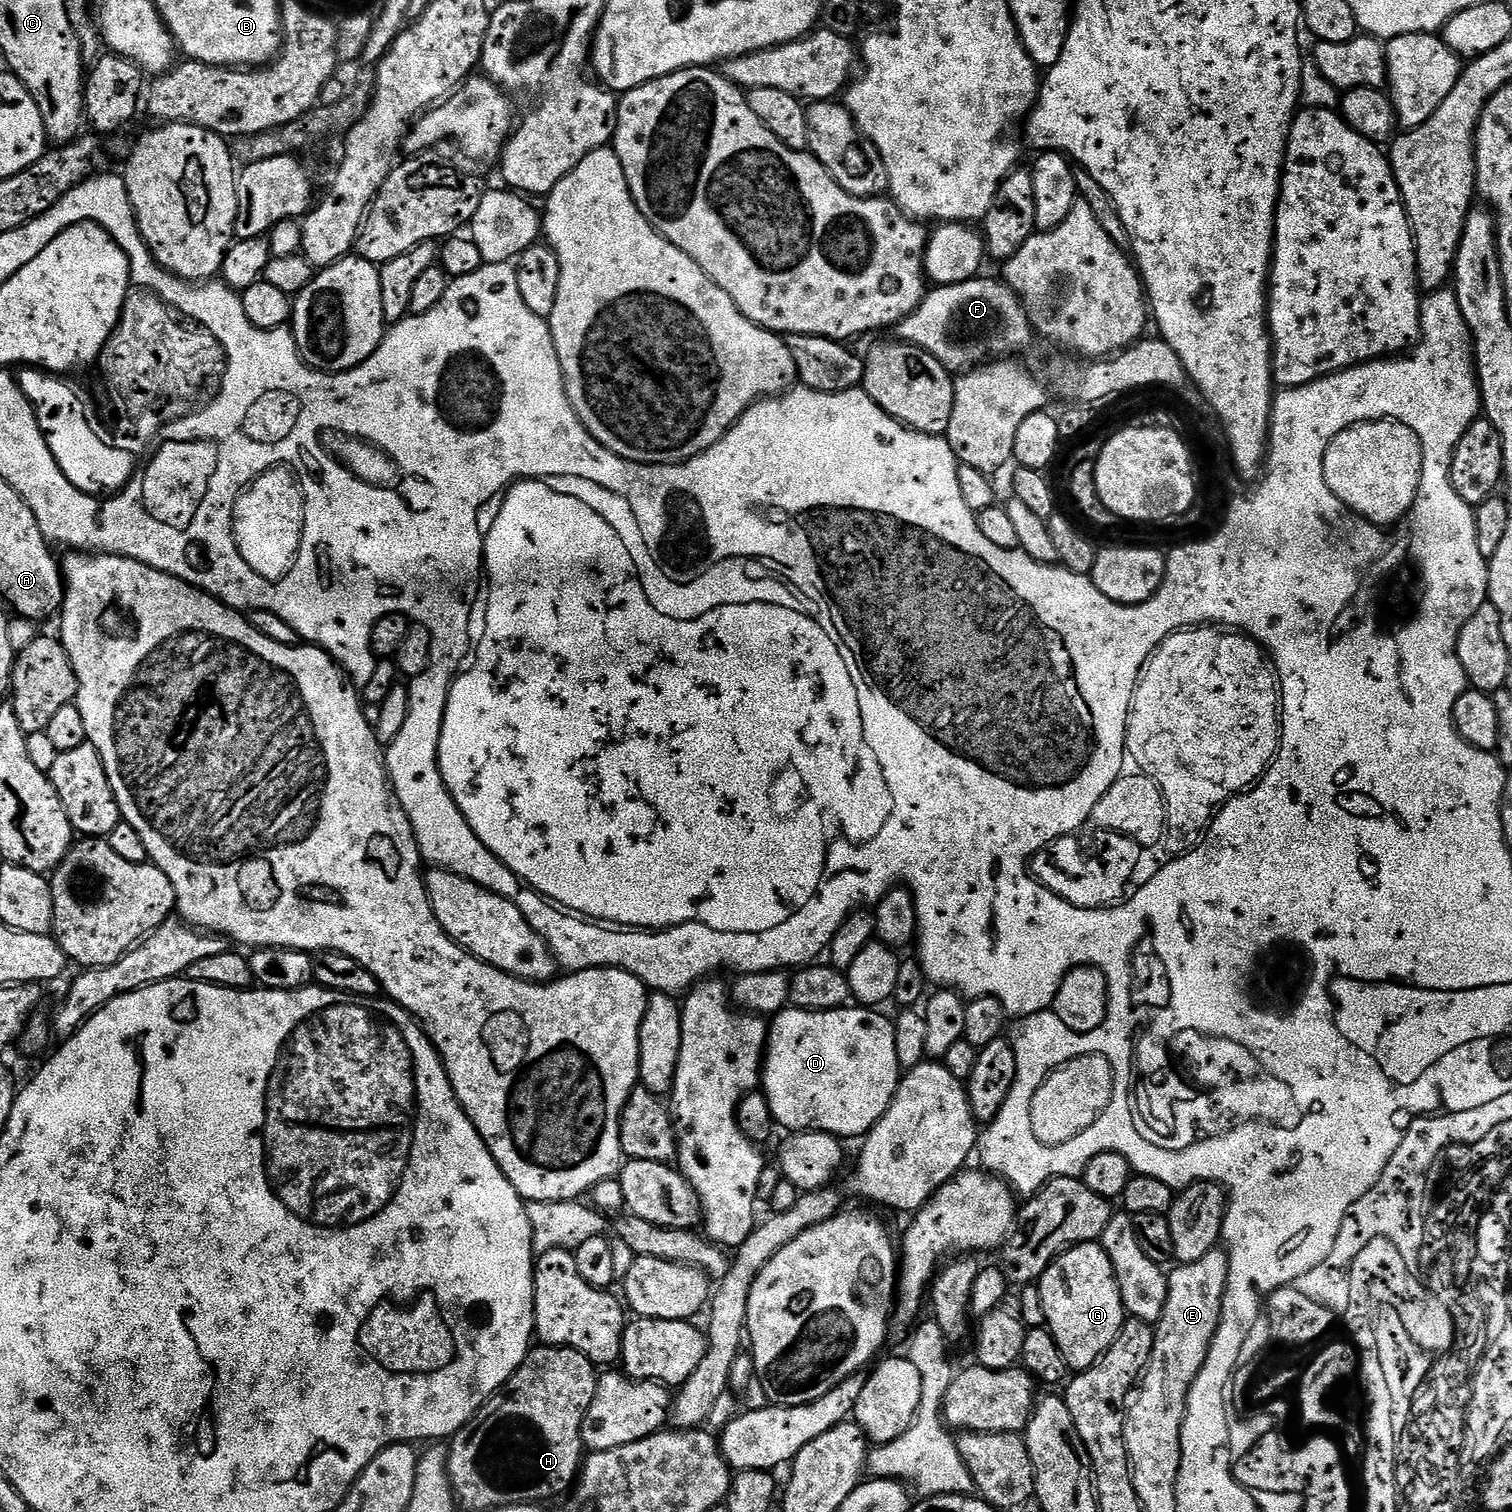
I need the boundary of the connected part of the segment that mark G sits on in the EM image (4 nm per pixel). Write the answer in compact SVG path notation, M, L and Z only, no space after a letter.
M1099 1243L1077 1244L1060 1253L1040 1275L1038 1287L1046 1310L1046 1327L1051 1332L1062 1358L1073 1373L1085 1372L1099 1362L1118 1338L1126 1319L1122 1294L1114 1278L1114 1266Z

